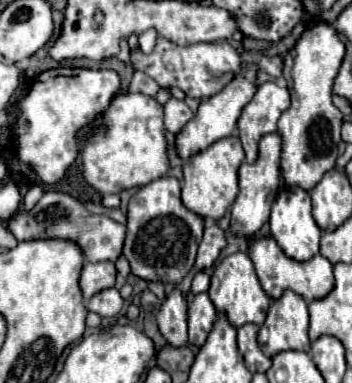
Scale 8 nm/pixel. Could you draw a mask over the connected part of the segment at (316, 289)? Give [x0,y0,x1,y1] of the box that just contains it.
[248,238,334,302]

